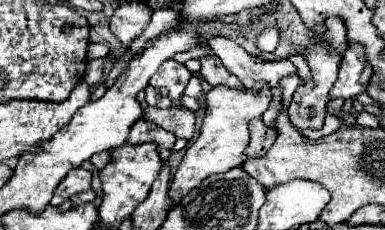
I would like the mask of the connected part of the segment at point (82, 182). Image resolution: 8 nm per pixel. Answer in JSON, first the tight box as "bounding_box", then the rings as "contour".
{"bounding_box":[52,169,92,205],"contour":[[[72,169],[62,181],[60,185],[56,187],[54,191],[54,199],[52,199],[52,205],[60,205],[62,199],[68,199],[76,193],[82,193],[86,189],[90,189],[90,181],[92,181],[92,173],[86,171],[86,169]]]}

